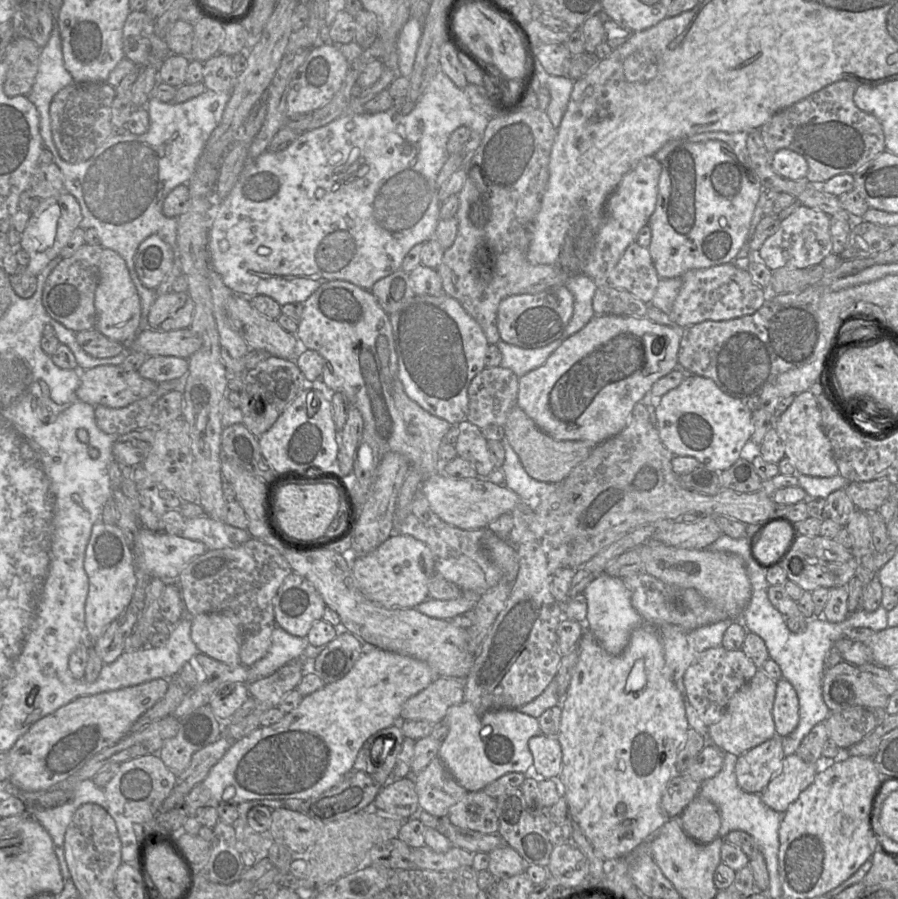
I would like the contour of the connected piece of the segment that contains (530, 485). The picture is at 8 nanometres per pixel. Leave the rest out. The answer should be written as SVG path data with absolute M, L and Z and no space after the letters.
M505 436L501 442L505 449L505 461L502 467L495 467L486 477L478 475L477 479L488 480L500 486L506 486L515 492L522 501L533 495L545 493L550 483L537 481L529 476L508 438Z

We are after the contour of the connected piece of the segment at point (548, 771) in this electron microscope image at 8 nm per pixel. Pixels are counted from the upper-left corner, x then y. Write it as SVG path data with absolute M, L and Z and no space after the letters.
M539 734L529 740L533 765L541 779L558 777L562 770L562 748L557 737Z

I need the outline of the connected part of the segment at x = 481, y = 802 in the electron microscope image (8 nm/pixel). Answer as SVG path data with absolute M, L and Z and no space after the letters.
M484 791L466 793L449 808L447 817L461 829L498 834L497 800Z

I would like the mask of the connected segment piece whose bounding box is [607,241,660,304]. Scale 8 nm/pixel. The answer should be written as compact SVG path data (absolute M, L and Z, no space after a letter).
M631 243L617 265L607 276L608 284L624 289L650 304L660 277L653 265L648 247Z

